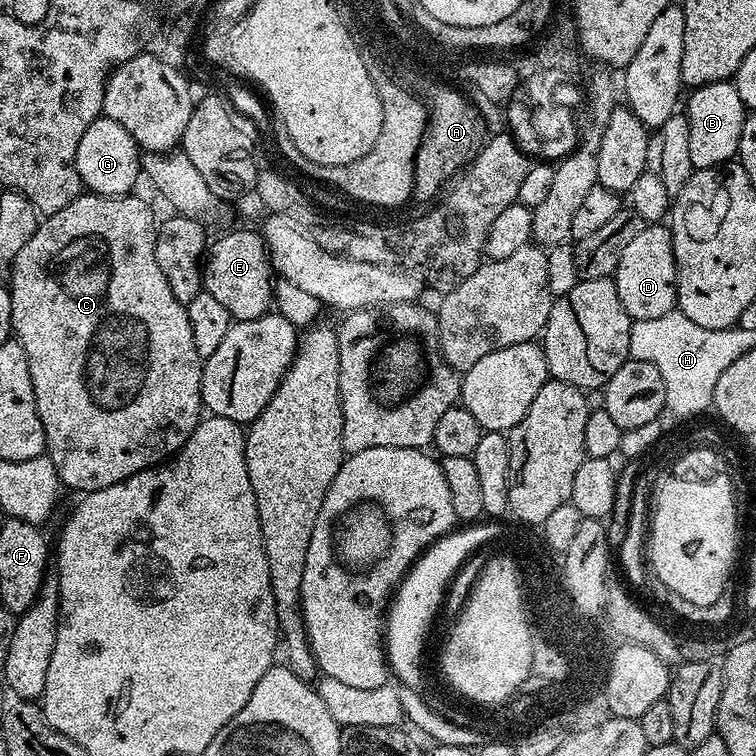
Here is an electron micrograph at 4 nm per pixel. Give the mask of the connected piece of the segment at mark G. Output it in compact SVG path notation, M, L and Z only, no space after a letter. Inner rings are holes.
M101 115L90 126L86 126L86 134L82 134L82 142L78 142L76 169L80 175L81 185L94 196L126 196L133 191L136 179L142 176L142 149L136 139L118 122Z

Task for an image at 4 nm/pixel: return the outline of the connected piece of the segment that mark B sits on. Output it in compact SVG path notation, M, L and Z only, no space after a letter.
M719 80L701 88L691 89L688 100L688 125L690 126L690 162L693 169L713 168L729 163L740 151L742 126L746 109L742 98L738 98L735 83Z

